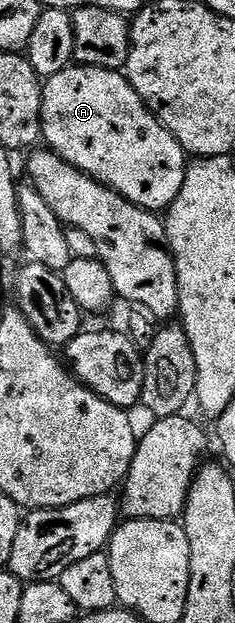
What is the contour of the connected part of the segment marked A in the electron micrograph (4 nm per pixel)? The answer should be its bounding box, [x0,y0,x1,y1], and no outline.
[43,66,189,214]

